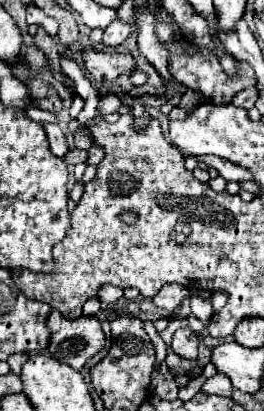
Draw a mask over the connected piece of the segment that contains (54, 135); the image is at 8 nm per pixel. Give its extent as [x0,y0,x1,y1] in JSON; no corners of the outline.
[44,123,70,157]

